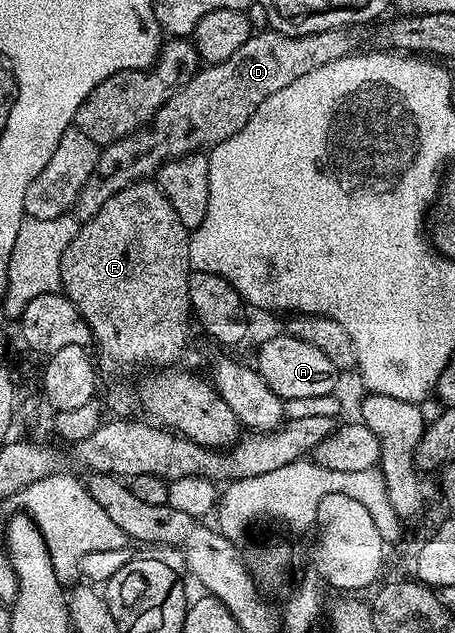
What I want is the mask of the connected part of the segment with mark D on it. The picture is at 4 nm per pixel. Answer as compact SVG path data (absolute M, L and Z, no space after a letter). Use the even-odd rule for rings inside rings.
M348 27L320 30L311 36L285 36L283 32L262 30L252 34L232 58L199 67L197 74L164 102L149 126L99 151L90 181L74 202L73 215L82 222L91 220L108 198L138 180L153 177L167 160L192 152L205 153L232 138L232 134L240 131L244 122L256 114L264 98L272 98L276 90L284 90L284 86L296 82L296 78L304 78L304 74L328 66L328 62L351 55L358 44L354 32L357 31L353 27Z

